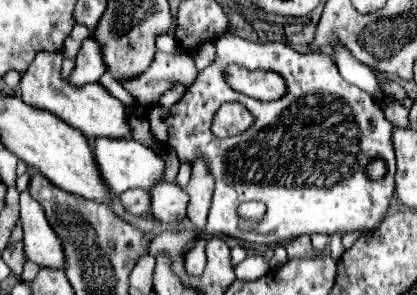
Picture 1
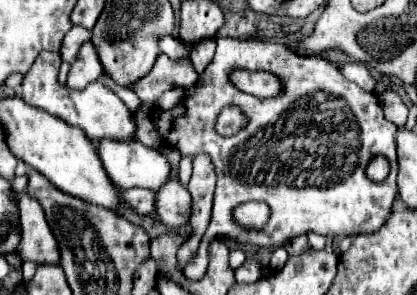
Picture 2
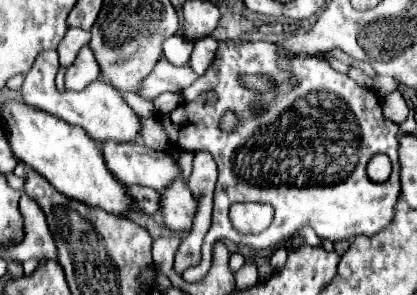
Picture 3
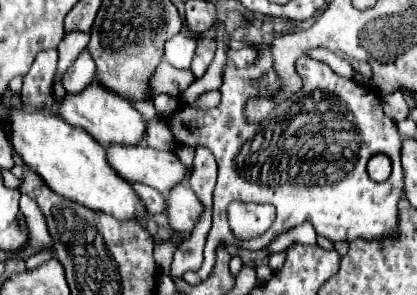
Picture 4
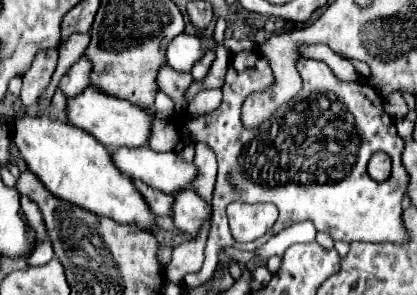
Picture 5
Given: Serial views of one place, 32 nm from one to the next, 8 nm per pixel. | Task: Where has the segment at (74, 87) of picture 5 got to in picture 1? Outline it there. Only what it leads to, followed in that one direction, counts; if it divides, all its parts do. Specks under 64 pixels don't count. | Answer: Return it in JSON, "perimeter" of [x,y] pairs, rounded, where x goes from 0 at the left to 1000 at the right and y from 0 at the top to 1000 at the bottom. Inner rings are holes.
{"perimeter":[[[206,129],[197,142],[197,163],[182,190],[182,231],[168,251],[168,278],[182,292],[211,285],[211,278],[235,278],[235,264],[254,244],[249,197],[240,190],[240,156],[230,156],[230,136]]]}

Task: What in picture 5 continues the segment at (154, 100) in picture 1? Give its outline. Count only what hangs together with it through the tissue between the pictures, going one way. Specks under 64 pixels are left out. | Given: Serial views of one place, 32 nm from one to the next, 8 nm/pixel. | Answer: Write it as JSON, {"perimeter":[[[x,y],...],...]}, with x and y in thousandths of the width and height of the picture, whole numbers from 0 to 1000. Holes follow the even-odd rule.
{"perimeter":[[[393,217],[393,231],[384,231],[379,264],[374,264],[379,305],[403,319],[417,353],[422,353],[422,380],[441,380],[446,346],[441,346],[441,312],[446,298],[460,285],[460,258],[456,244],[412,244],[412,231],[403,231],[403,217]]]}

